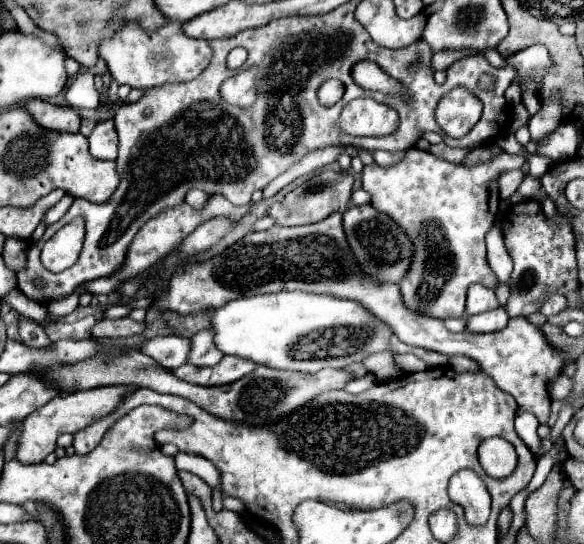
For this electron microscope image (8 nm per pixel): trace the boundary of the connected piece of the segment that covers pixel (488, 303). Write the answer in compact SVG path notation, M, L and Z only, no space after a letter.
M472 285L468 289L468 301L466 301L466 317L496 309L498 301L492 289L484 287L484 285Z

